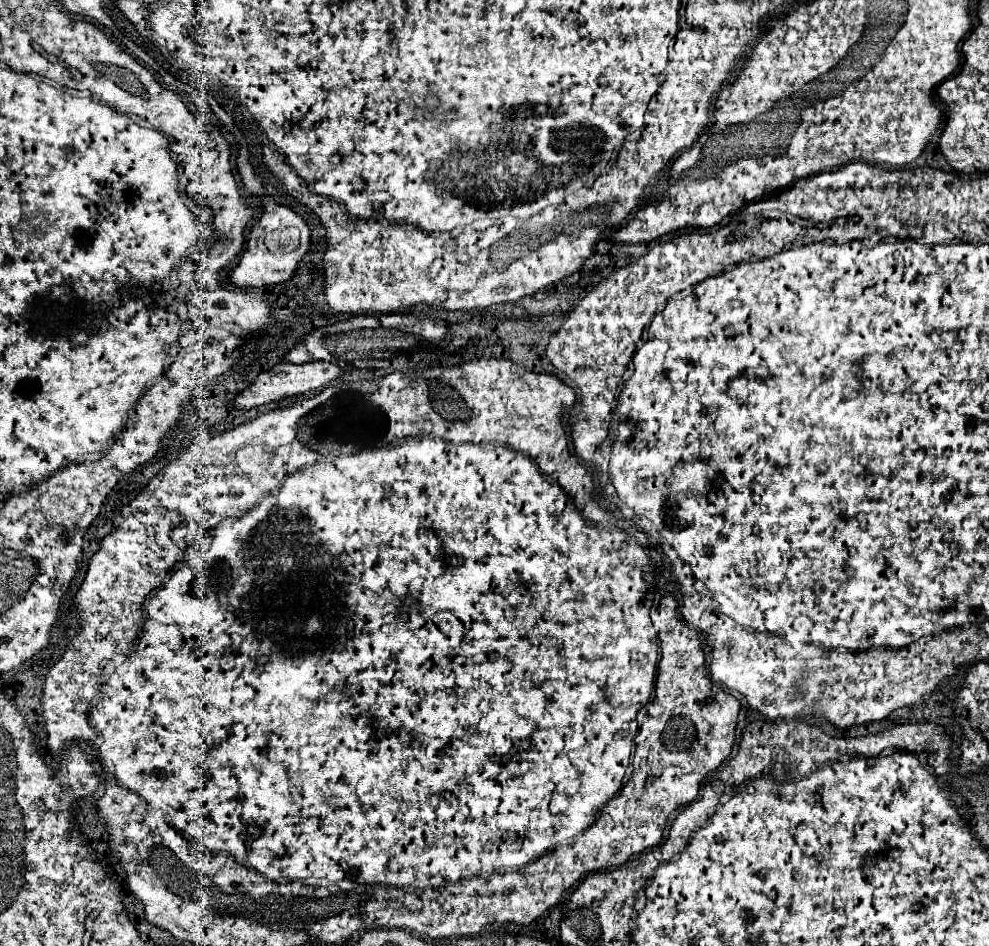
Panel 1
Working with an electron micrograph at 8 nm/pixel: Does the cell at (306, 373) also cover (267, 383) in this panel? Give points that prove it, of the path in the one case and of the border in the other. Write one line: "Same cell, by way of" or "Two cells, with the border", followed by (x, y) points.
Same cell, by way of (288, 387)

